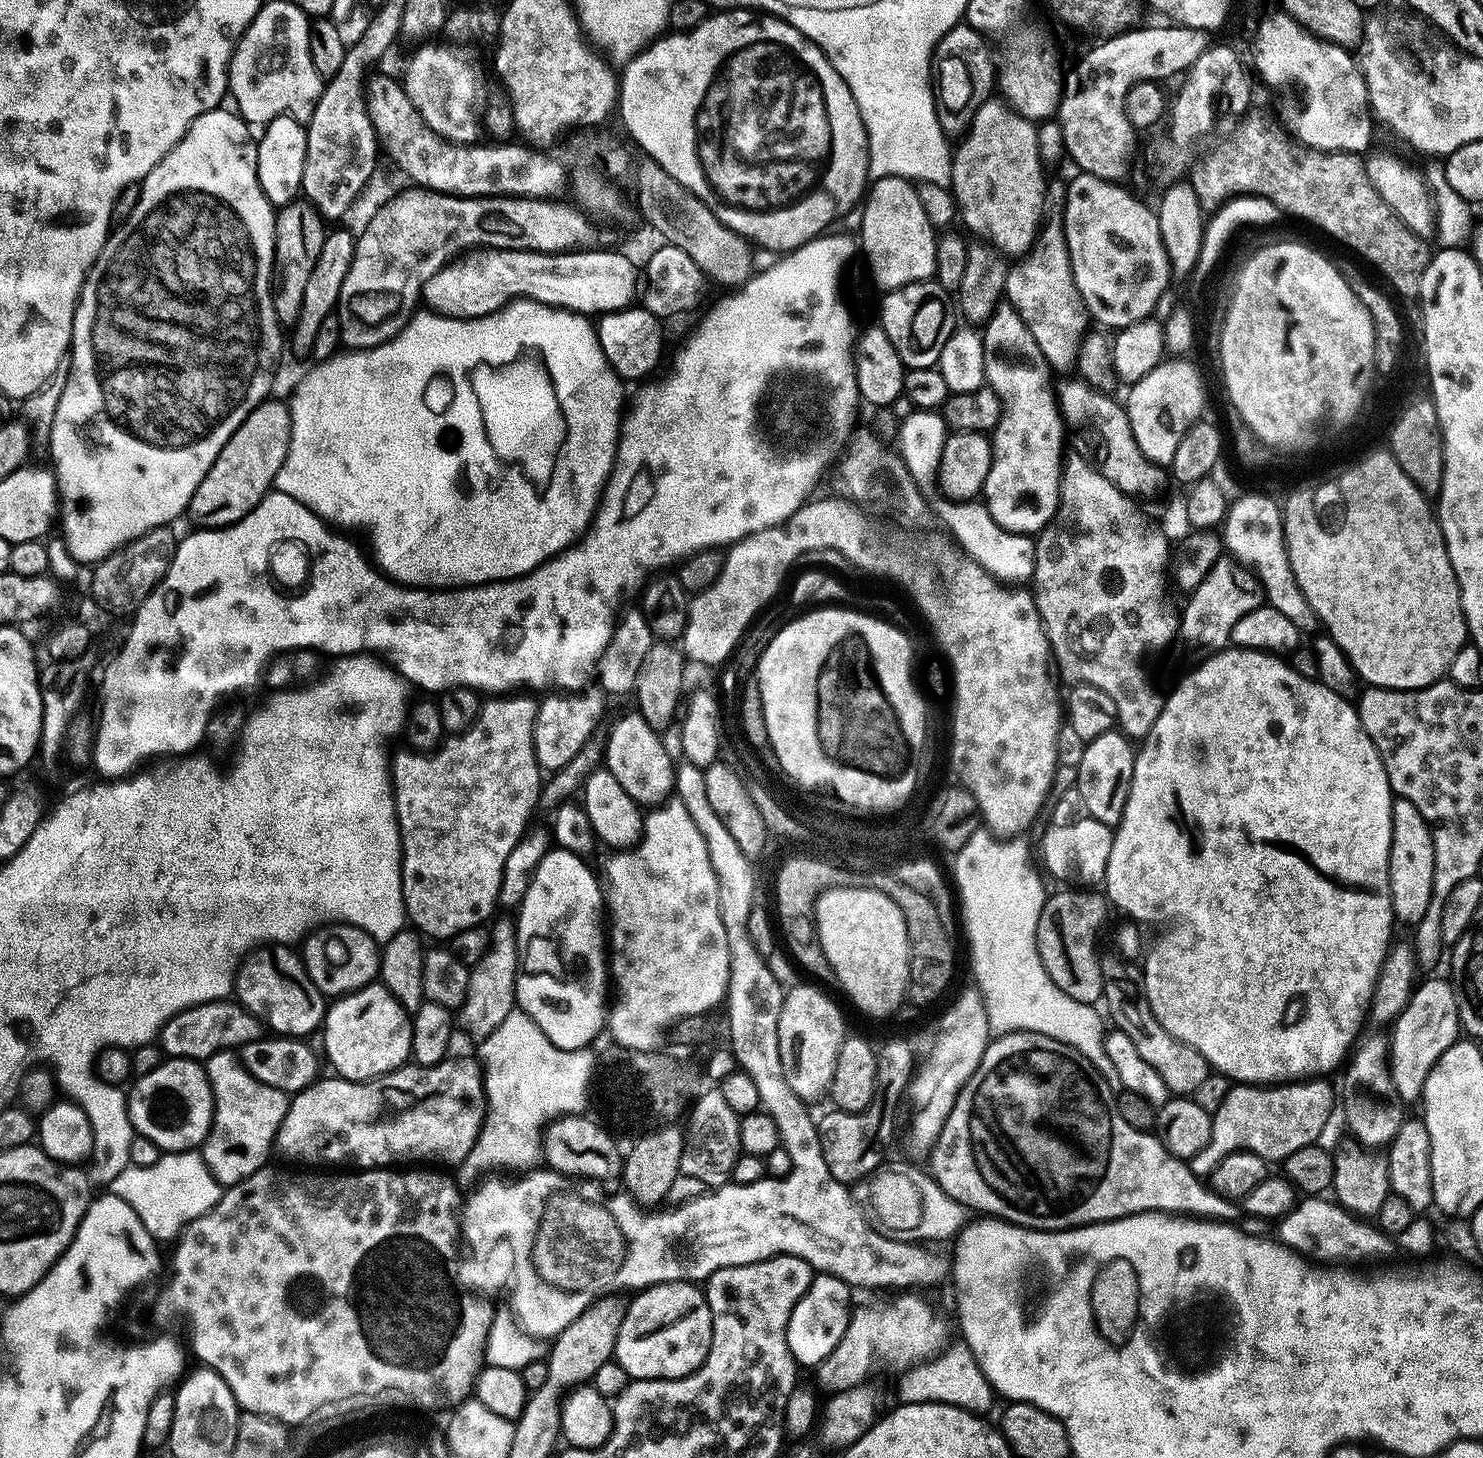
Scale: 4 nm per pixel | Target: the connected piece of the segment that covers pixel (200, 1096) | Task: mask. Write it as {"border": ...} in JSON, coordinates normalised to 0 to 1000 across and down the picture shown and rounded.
{"border":[[[123,726],[111,726],[101,737],[94,739],[88,746],[85,754],[90,774],[101,781],[109,791],[128,790],[137,785],[143,772],[143,746],[137,729]]]}

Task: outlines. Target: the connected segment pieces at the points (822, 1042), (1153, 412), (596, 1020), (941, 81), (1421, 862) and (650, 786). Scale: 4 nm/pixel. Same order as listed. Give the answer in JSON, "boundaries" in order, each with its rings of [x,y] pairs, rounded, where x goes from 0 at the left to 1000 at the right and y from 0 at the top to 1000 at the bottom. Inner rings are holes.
{"boundaries":[[[[545,675],[531,678],[527,695],[525,698],[525,723],[527,737],[530,737],[530,742],[533,742],[533,748],[535,748],[538,753],[548,756],[559,751],[562,728],[565,728],[565,720],[570,710],[569,697],[557,681]]],[[[788,246],[763,264],[761,269],[763,270],[759,274],[759,282],[765,300],[772,313],[783,320],[790,319],[792,309],[794,303],[797,303],[797,298],[813,285],[812,261],[808,254],[801,246]]],[[[373,581],[365,588],[365,591],[359,599],[359,604],[356,606],[356,610],[352,613],[352,617],[349,620],[351,629],[347,629],[348,644],[351,649],[351,663],[348,665],[348,688],[347,691],[351,694],[354,694],[357,698],[374,715],[374,717],[380,719],[383,722],[394,720],[397,718],[396,715],[409,705],[409,700],[411,693],[411,658],[409,655],[409,634],[405,632],[405,623],[406,626],[406,606],[402,604],[402,601],[396,595],[394,588],[388,587],[386,584],[382,584],[381,582]]],[[[651,15],[645,16],[634,27],[633,32],[629,36],[628,53],[631,67],[631,80],[634,91],[637,95],[643,96],[649,94],[661,73],[668,66],[668,58],[670,56],[672,49],[667,40],[661,33],[661,23],[657,21]]],[[[946,547],[939,549],[939,580],[936,589],[936,602],[939,614],[939,627],[949,635],[959,632],[962,624],[964,622],[964,616],[967,610],[967,575],[966,566],[962,564],[953,553],[953,550]]],[[[431,490],[421,491],[410,505],[410,514],[407,516],[409,529],[414,531],[417,539],[425,545],[432,553],[444,553],[454,545],[456,540],[456,524],[447,510],[446,503],[442,502]]]]}

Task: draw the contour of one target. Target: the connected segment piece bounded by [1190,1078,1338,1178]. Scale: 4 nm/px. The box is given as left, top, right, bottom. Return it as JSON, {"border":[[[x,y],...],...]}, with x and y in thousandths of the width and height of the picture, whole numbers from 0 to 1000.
{"border":[[[883,739],[879,742],[866,742],[862,745],[848,745],[834,743],[829,746],[824,759],[817,763],[816,782],[808,791],[802,794],[802,800],[806,807],[814,807],[817,801],[830,790],[845,790],[853,797],[864,797],[873,789],[883,786],[891,781],[893,773],[898,765],[898,759],[902,759],[902,752],[893,739]]]}

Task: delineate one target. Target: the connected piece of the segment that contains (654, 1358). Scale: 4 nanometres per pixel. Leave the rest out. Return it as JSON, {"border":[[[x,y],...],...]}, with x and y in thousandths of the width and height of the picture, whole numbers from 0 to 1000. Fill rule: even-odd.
{"border":[[[474,896],[465,898],[454,909],[448,909],[434,918],[415,920],[414,933],[426,947],[459,947],[461,944],[466,944],[475,936],[479,922],[480,899]]]}

